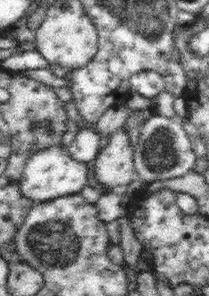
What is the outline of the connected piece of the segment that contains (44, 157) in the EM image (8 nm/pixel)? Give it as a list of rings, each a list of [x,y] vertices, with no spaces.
[[[61,143],[49,145],[35,151],[34,155],[27,159],[21,179],[23,194],[32,198],[34,202],[41,202],[58,196],[78,193],[88,183],[90,166],[91,164],[74,158],[69,148]]]

